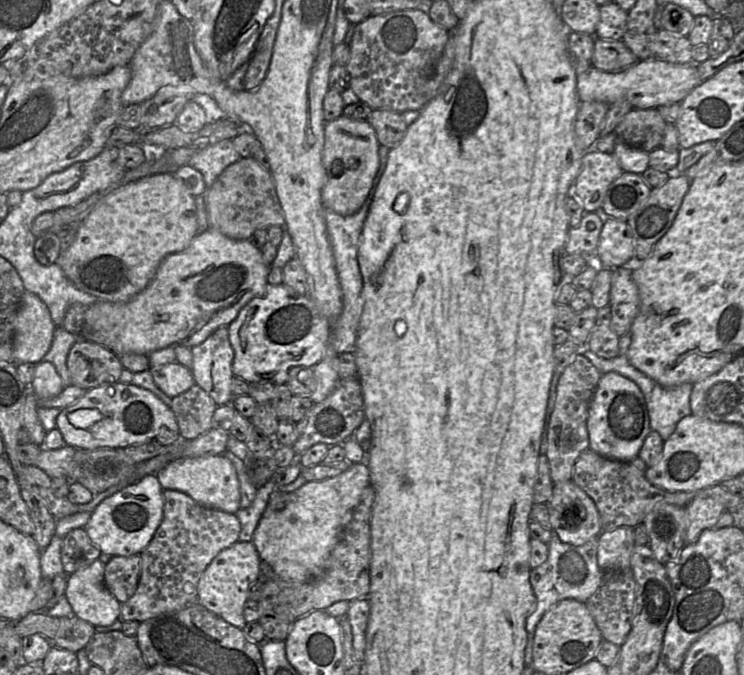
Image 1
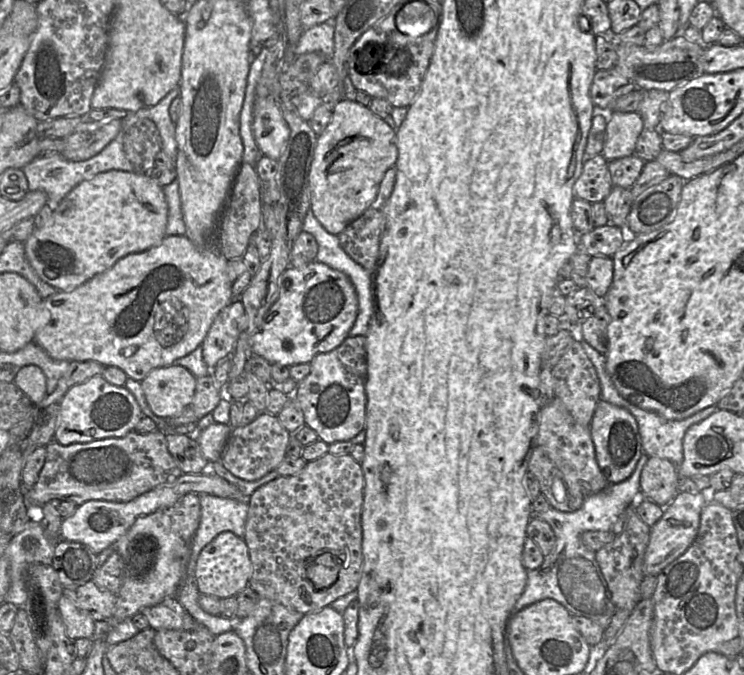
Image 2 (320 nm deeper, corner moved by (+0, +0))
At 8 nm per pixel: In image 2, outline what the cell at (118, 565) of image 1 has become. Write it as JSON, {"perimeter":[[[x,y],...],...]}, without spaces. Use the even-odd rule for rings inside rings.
{"perimeter":[[[168,597],[161,603],[140,610],[147,618],[149,627],[154,630],[193,630],[198,624],[182,607],[178,599]]]}

